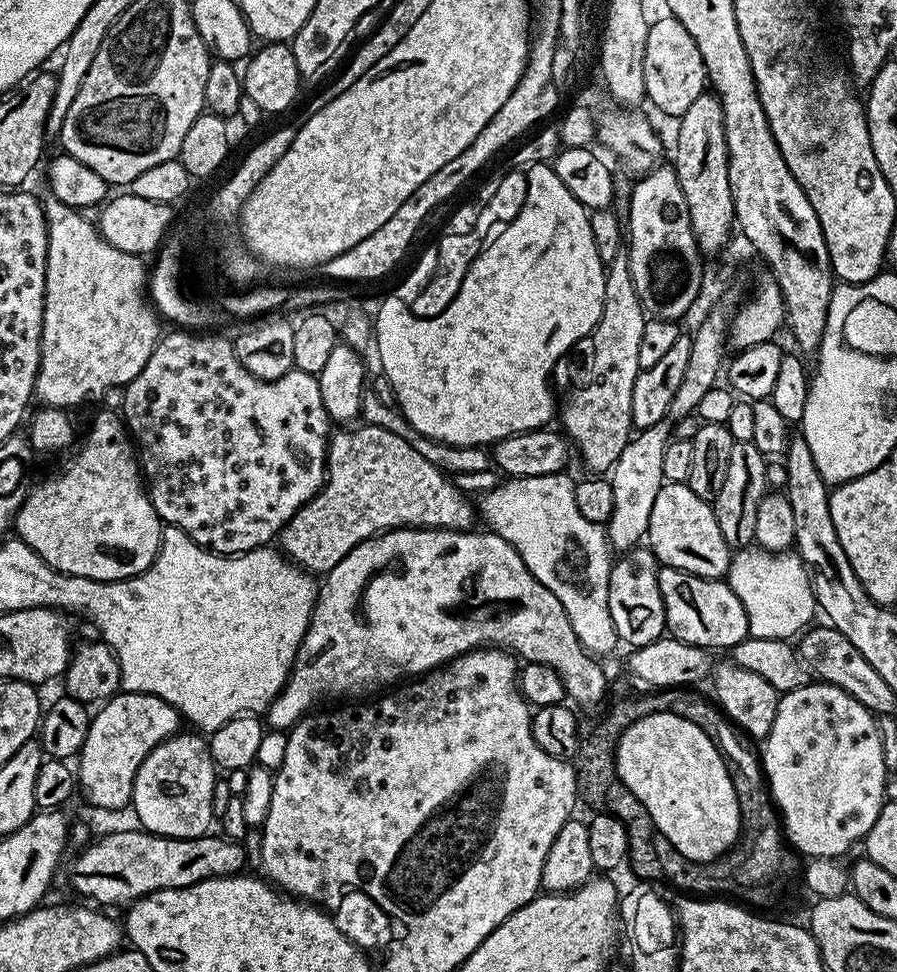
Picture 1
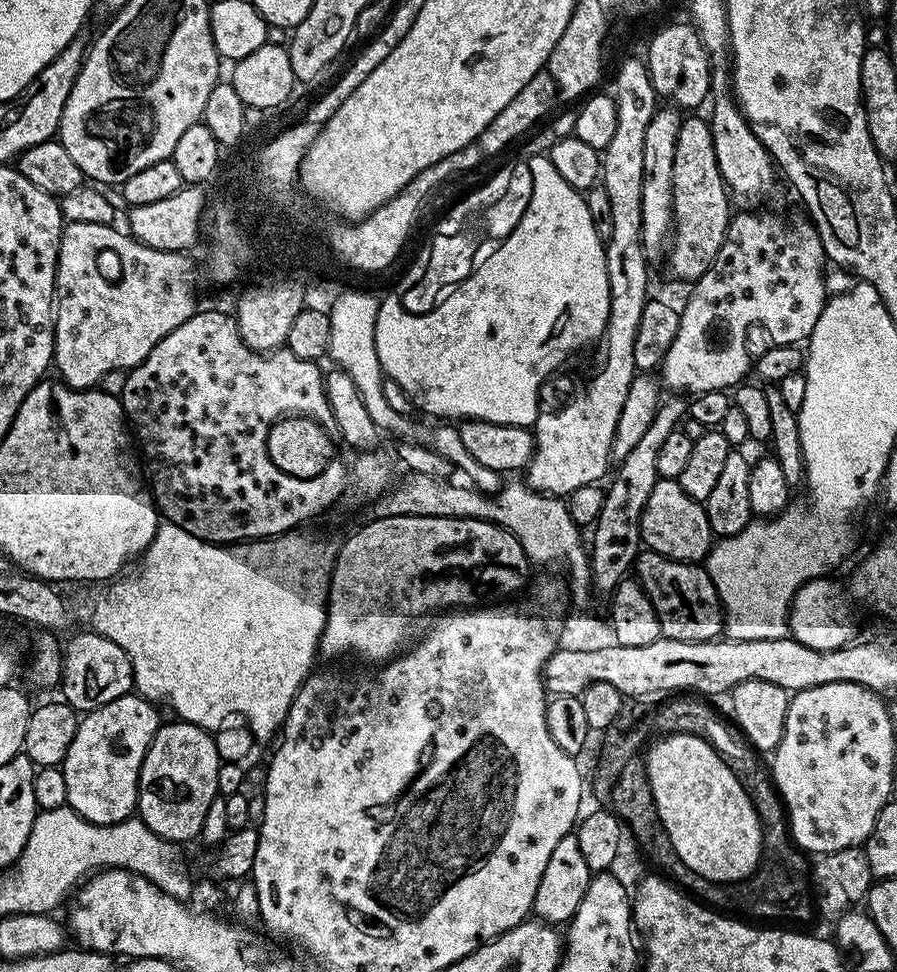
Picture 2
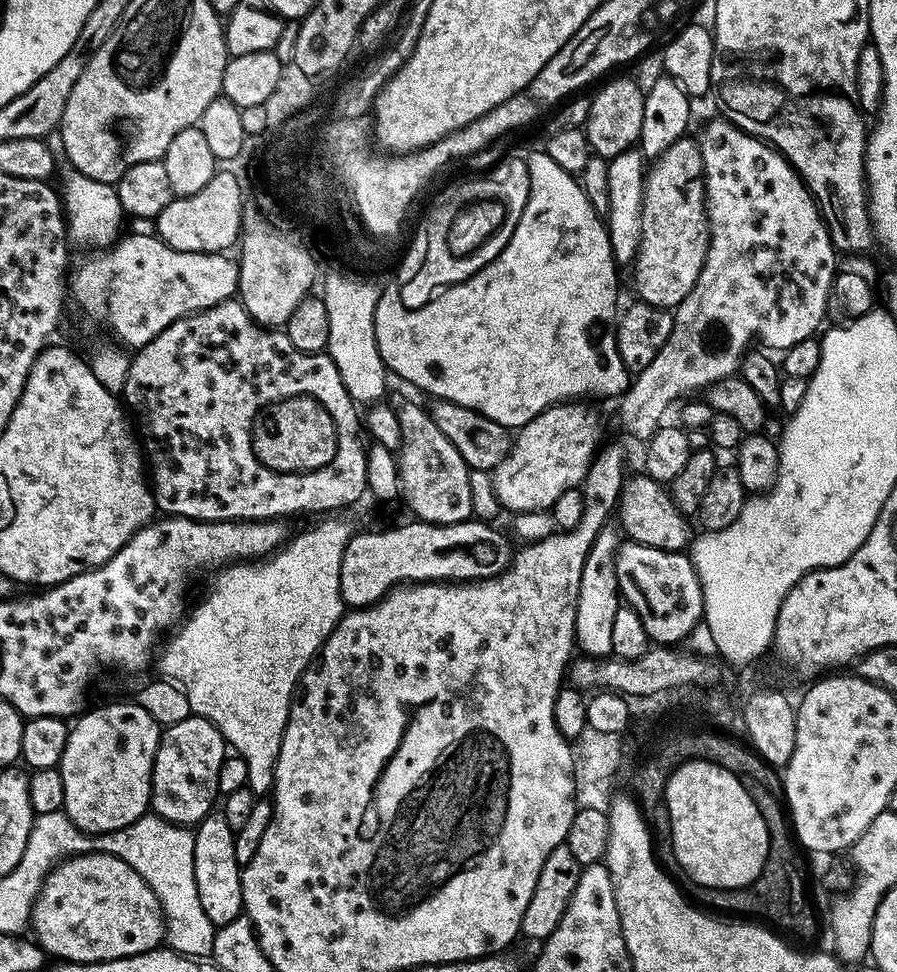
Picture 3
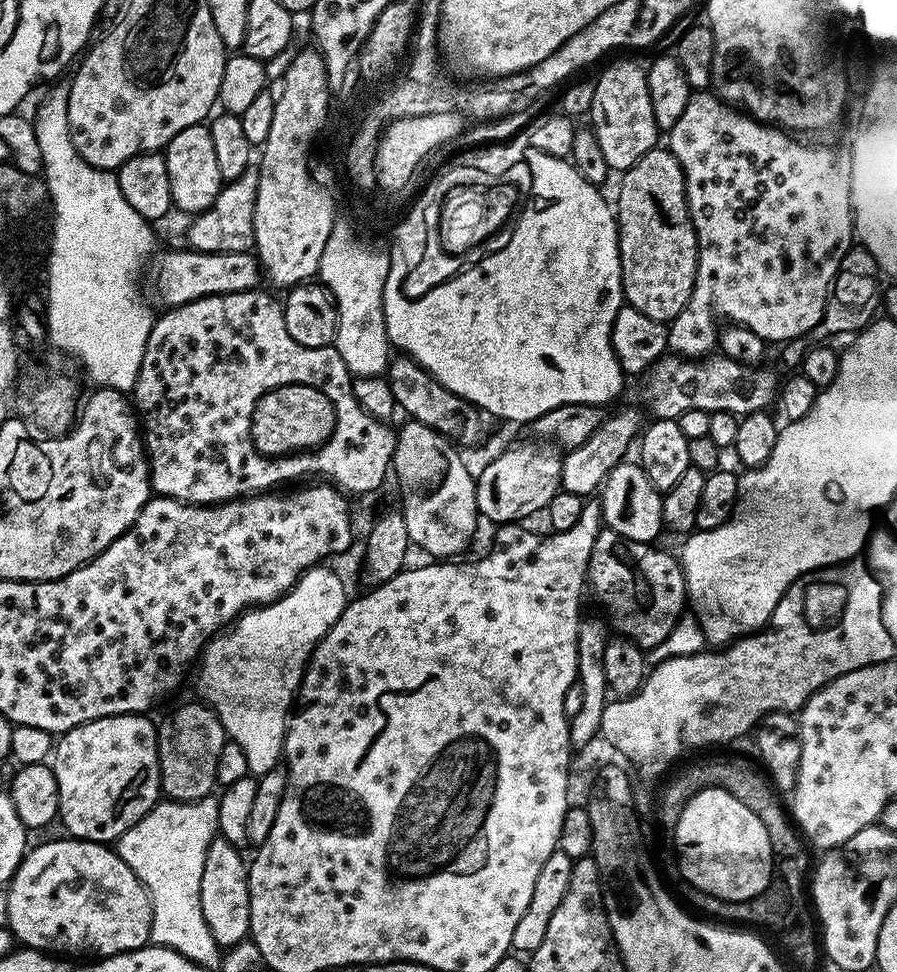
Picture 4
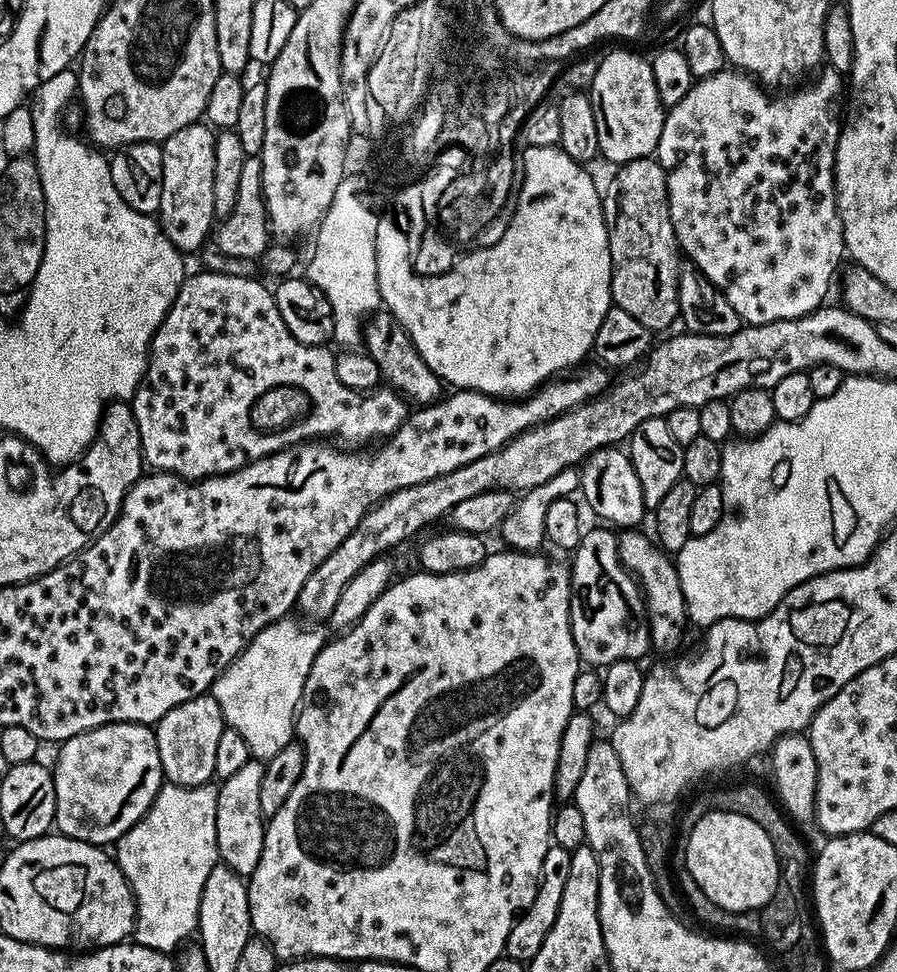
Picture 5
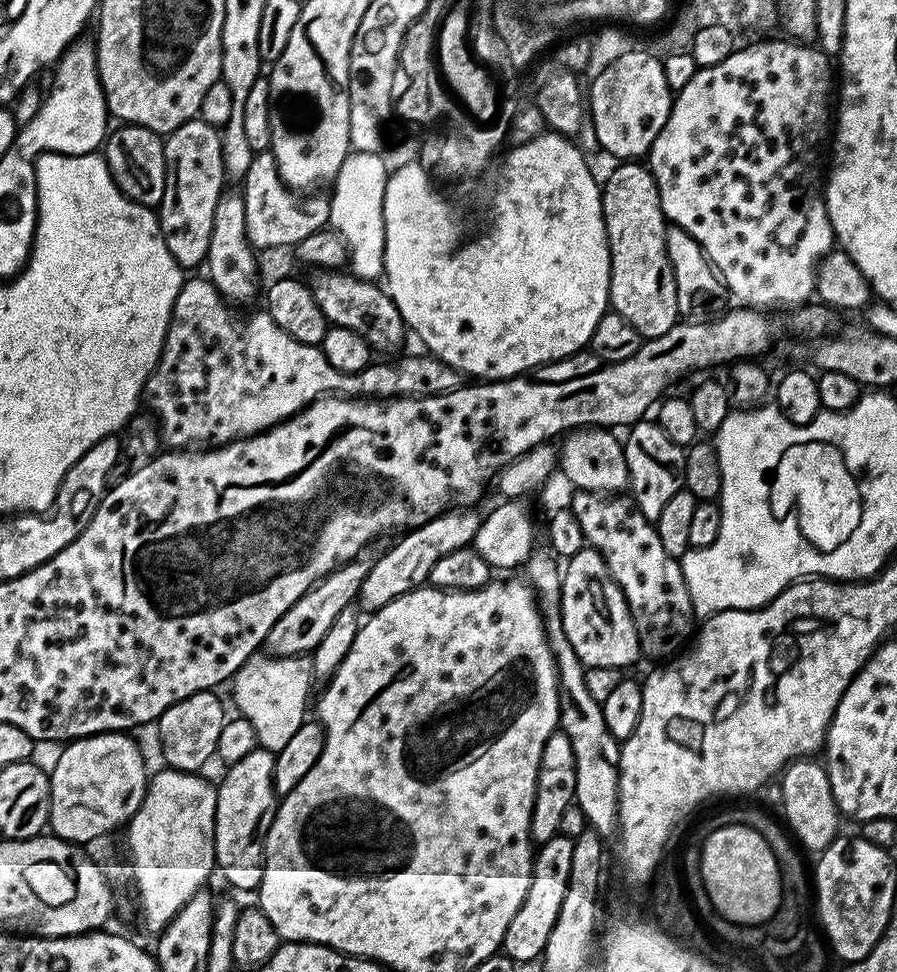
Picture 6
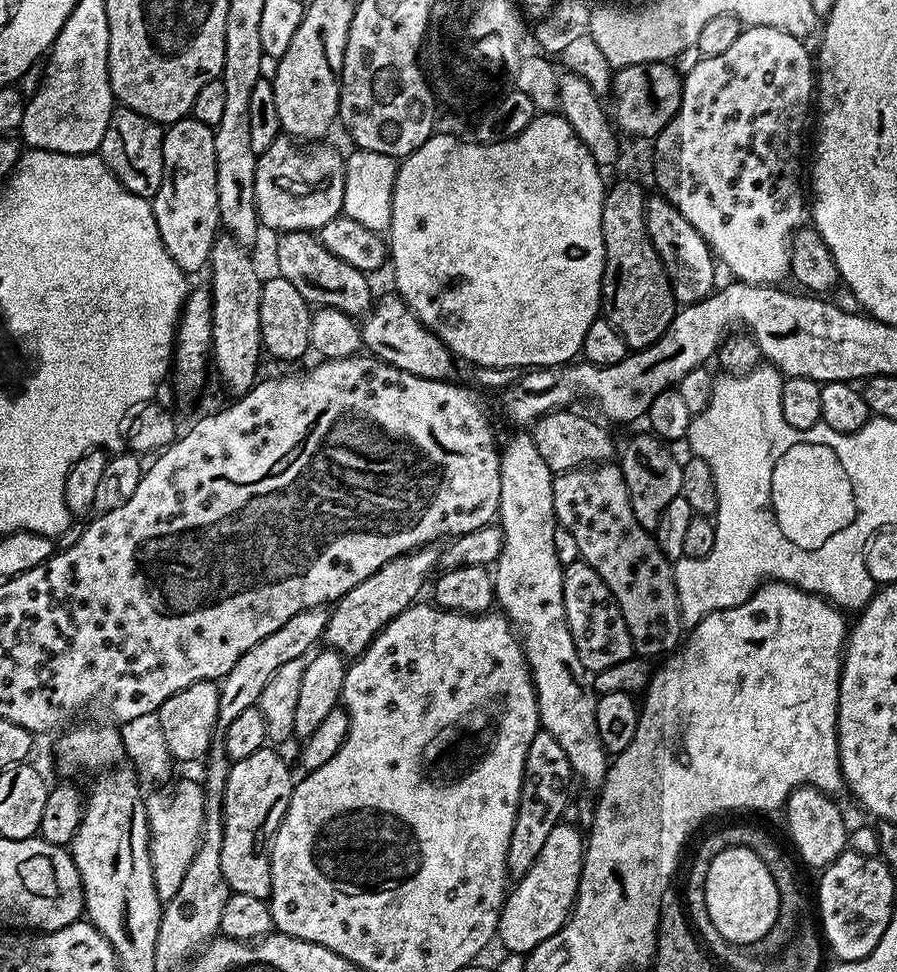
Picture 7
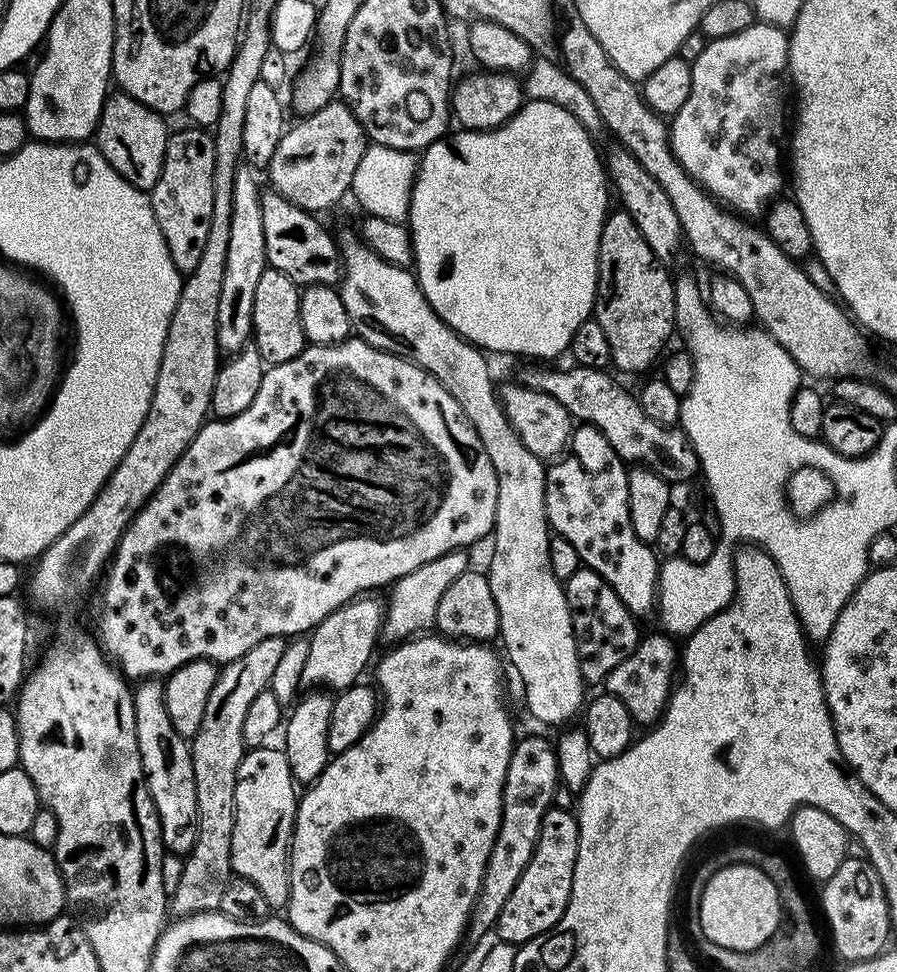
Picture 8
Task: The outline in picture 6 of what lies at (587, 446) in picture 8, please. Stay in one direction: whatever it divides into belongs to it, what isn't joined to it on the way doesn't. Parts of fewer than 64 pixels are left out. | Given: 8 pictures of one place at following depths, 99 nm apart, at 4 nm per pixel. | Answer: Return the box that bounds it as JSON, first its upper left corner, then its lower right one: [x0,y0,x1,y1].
[570,490,698,662]

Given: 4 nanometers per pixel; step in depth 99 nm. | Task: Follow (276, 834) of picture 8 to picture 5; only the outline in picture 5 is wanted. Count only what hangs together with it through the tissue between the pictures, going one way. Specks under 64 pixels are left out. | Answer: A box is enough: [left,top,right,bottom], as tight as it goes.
[216,758,266,878]

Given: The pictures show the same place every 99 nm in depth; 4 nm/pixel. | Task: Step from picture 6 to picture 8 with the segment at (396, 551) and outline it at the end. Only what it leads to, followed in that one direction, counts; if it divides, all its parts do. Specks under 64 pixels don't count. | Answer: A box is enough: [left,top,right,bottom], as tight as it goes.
[301,594,385,694]

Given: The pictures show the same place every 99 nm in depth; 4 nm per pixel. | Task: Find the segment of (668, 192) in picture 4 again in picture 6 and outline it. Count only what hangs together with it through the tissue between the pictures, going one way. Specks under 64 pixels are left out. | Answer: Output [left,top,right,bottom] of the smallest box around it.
[600,162,678,340]

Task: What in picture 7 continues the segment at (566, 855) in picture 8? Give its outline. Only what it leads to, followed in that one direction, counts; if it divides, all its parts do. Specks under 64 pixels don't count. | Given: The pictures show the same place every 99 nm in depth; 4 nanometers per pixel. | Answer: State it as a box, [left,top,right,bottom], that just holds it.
[498,822,585,954]

